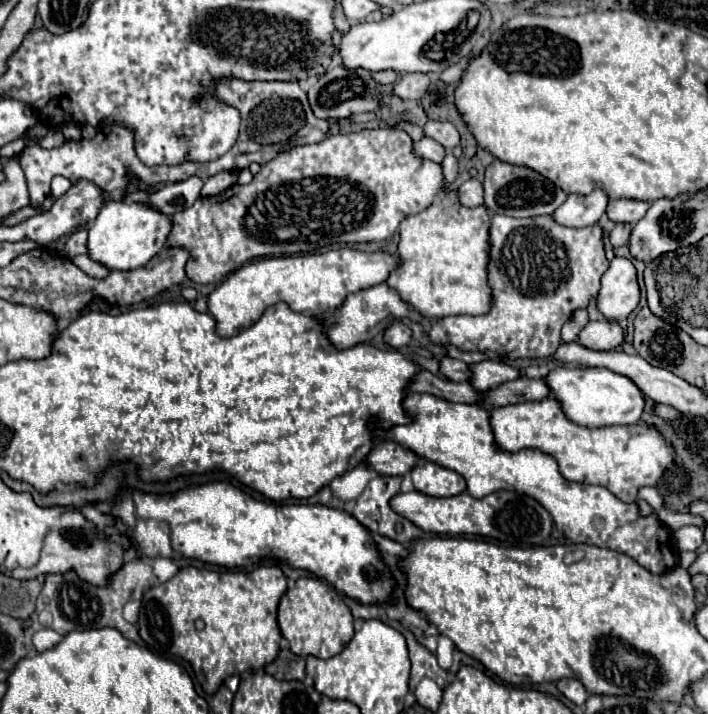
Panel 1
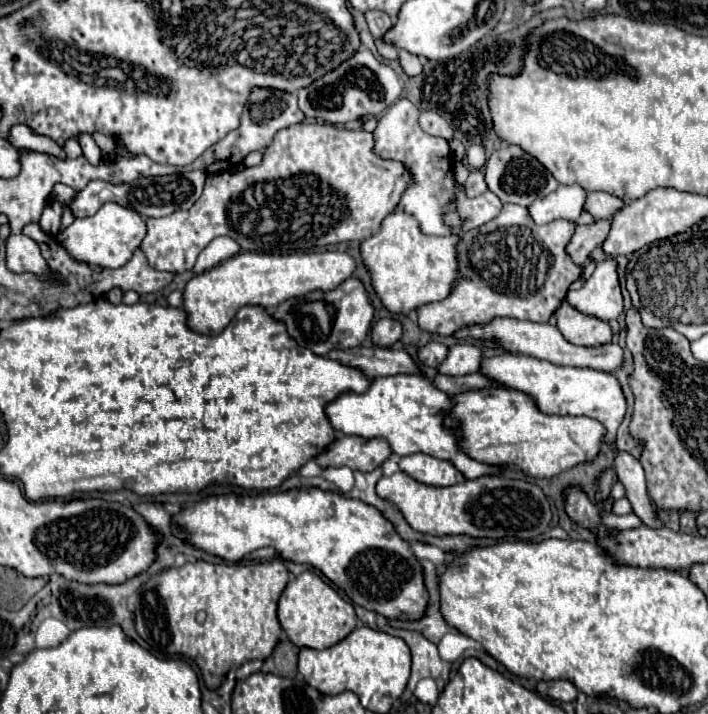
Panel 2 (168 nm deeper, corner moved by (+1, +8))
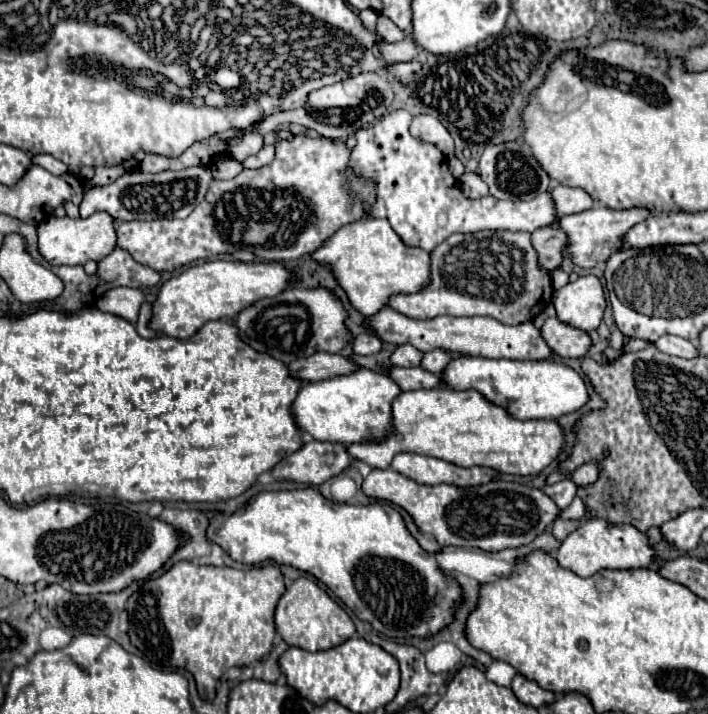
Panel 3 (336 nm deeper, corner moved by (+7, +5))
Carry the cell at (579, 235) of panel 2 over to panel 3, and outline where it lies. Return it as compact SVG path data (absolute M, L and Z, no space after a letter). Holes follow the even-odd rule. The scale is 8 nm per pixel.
M547 226L535 230L531 236L533 236L533 246L539 252L539 266L543 266L549 272L559 268L565 258L565 254L561 254L561 250L565 250L565 232Z

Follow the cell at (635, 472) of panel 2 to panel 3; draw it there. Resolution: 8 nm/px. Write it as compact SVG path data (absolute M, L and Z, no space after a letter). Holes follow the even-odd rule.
M461 356L453 358L441 376L447 386L455 390L477 390L493 404L507 408L509 414L519 420L561 418L565 414L581 410L589 402L585 380L573 368L551 360L519 362Z

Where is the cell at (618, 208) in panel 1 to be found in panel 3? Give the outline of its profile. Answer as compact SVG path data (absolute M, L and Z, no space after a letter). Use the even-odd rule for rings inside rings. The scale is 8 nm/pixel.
M557 186L555 190L551 190L551 194L553 194L559 216L577 214L577 212L583 212L583 210L589 210L595 206L595 200L589 194L585 194L585 190L581 190L581 188Z

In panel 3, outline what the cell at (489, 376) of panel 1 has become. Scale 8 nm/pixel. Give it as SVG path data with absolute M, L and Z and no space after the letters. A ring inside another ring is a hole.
M431 350L423 356L421 368L427 372L433 372L433 374L439 374L439 372L445 372L445 366L451 360L453 360L453 356L447 350Z

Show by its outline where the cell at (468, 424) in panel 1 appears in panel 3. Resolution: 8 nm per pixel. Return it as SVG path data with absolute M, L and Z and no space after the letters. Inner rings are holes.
M359 368L347 376L335 376L321 382L305 382L293 402L293 416L301 430L307 430L315 440L363 444L381 442L393 434L391 404L403 390L399 384L375 370Z

